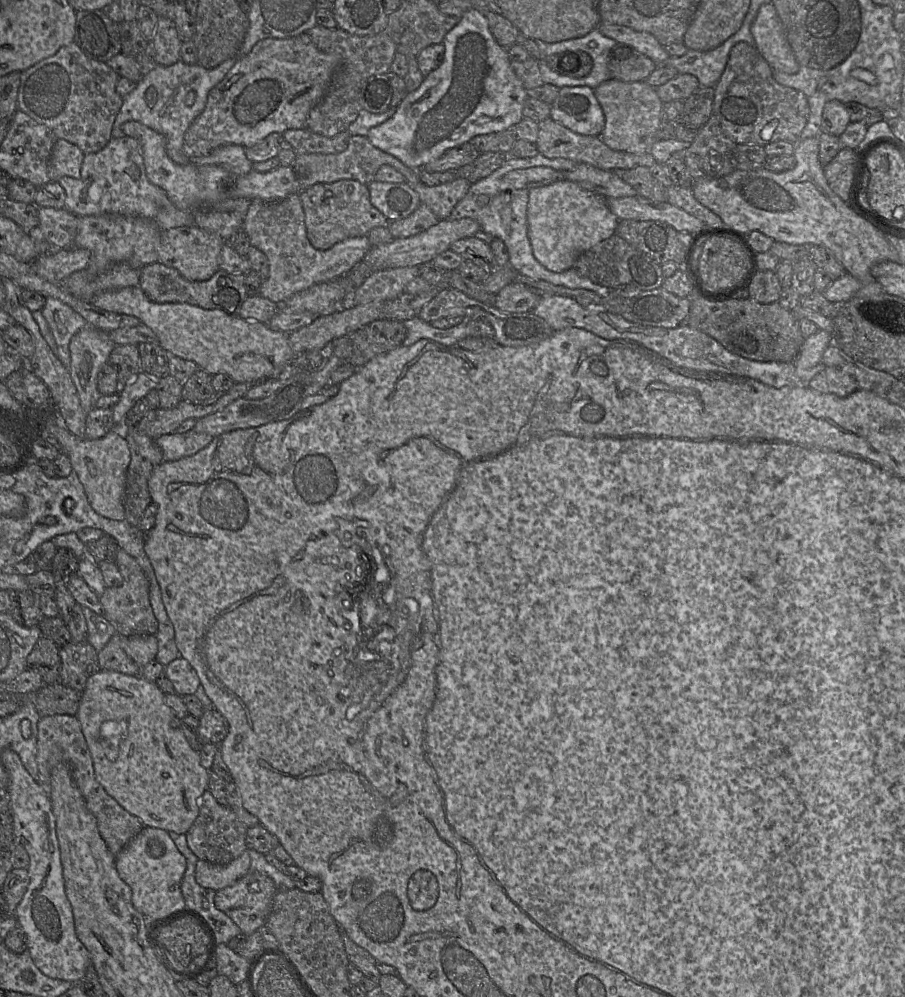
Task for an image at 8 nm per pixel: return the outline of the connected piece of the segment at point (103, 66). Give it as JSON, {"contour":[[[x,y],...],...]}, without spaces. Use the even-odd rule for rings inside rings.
{"contour":[[[72,41],[62,46],[54,55],[21,72],[17,110],[47,126],[57,139],[63,139],[76,145],[84,154],[96,153],[102,150],[112,138],[112,127],[122,106],[123,97],[116,92],[118,78],[118,74],[106,62],[89,58]]]}

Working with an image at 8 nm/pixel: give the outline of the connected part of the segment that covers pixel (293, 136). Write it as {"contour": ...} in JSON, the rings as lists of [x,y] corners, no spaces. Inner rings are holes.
{"contour":[[[308,128],[290,129],[282,133],[283,140],[292,146],[297,155],[340,153],[347,148],[350,137],[348,130],[334,137],[322,136]]]}

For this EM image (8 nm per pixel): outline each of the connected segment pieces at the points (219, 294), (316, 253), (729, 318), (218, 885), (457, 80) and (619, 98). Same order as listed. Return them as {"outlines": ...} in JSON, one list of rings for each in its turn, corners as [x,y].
{"outlines":[[[[159,262],[144,266],[140,270],[139,287],[145,295],[156,303],[188,303],[203,309],[218,309],[230,315],[239,315],[242,304],[247,299],[245,274],[231,274],[219,269],[206,281],[190,281],[179,271]]],[[[299,192],[277,201],[254,199],[244,215],[242,230],[250,244],[262,251],[269,263],[269,273],[259,295],[283,308],[283,303],[295,293],[315,284],[342,277],[362,262],[371,249],[368,236],[344,239],[327,250],[314,248],[307,237],[305,214]]],[[[697,295],[690,301],[687,326],[711,336],[732,353],[761,362],[793,362],[799,355],[805,340],[799,319],[778,302],[762,304],[752,298],[711,302]]],[[[247,848],[238,858],[224,865],[198,859],[195,879],[201,887],[218,891],[234,884],[245,876],[250,868],[251,858]]],[[[478,9],[466,11],[459,22],[446,33],[442,43],[445,48],[442,63],[424,77],[417,89],[405,95],[392,117],[372,127],[367,134],[373,146],[414,169],[422,169],[447,150],[469,142],[475,136],[512,129],[523,119],[522,110],[528,97],[526,89],[511,67],[508,48],[498,44],[486,17]]],[[[610,79],[594,89],[605,115],[605,127],[598,136],[611,149],[633,154],[650,152],[656,132],[663,123],[663,105],[656,89],[644,82],[622,82]]]]}

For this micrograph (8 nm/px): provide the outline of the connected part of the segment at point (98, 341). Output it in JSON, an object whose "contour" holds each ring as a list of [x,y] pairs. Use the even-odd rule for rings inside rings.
{"contour":[[[87,326],[70,340],[70,377],[77,389],[83,411],[88,414],[95,408],[98,393],[97,376],[101,367],[108,362],[116,344],[108,332]]]}

